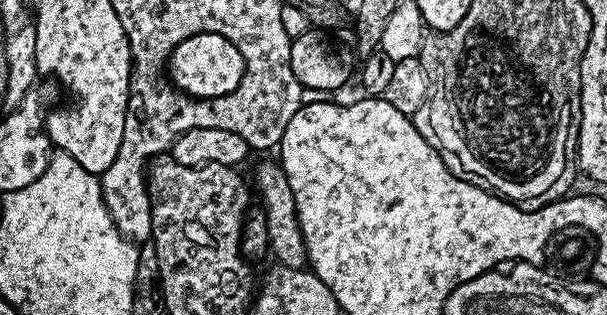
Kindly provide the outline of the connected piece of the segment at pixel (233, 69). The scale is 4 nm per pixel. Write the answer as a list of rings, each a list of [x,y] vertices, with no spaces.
[[[198,33],[185,39],[169,58],[169,80],[180,93],[189,97],[210,99],[237,91],[247,64],[238,44],[232,38],[216,33]]]

